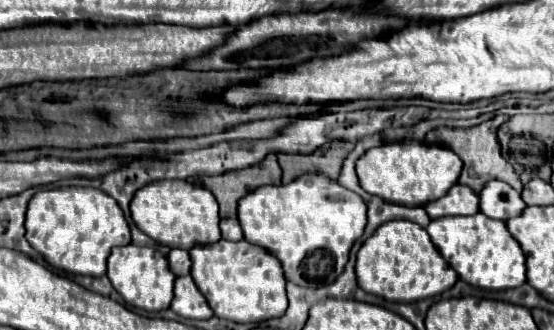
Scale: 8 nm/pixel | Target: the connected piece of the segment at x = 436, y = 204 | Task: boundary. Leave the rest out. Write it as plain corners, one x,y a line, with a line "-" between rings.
457,183
441,199
427,203
425,211
431,219
439,219
445,215
475,215
479,213
477,203
479,203
479,197
473,193
473,189

